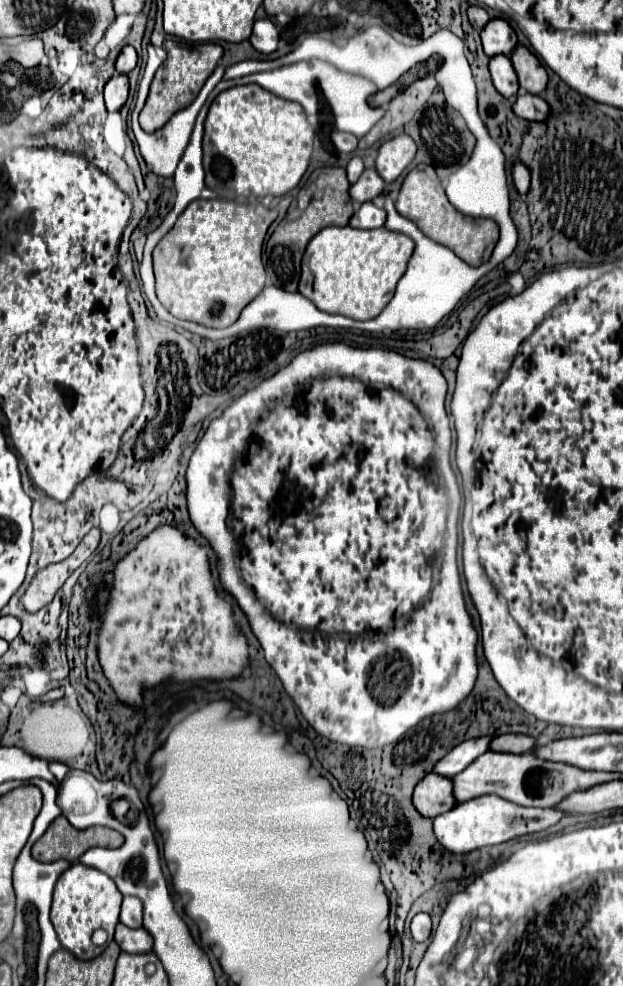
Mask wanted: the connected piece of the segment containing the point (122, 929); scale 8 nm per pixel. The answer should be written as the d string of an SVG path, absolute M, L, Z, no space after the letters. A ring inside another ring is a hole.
M123 923L115 929L115 941L125 953L149 953L153 949L153 937L143 929L129 929Z

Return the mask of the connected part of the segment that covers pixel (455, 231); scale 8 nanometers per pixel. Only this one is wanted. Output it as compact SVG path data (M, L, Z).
M417 165L413 167L407 177L403 179L399 197L395 201L397 211L413 221L429 239L449 247L459 259L463 259L469 265L483 265L499 239L499 227L493 219L473 219L463 213L459 213L447 199L445 189L431 165Z

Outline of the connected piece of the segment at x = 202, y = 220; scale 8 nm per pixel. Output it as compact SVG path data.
M197 199L177 219L173 229L157 243L153 251L153 269L157 297L177 319L201 323L207 327L233 325L241 309L261 293L265 285L265 267L261 263L261 245L277 211L261 203L235 203L225 199Z

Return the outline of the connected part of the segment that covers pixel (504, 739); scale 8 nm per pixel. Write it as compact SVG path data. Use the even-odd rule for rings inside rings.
M497 735L491 739L491 751L525 753L535 747L535 741L525 735Z

